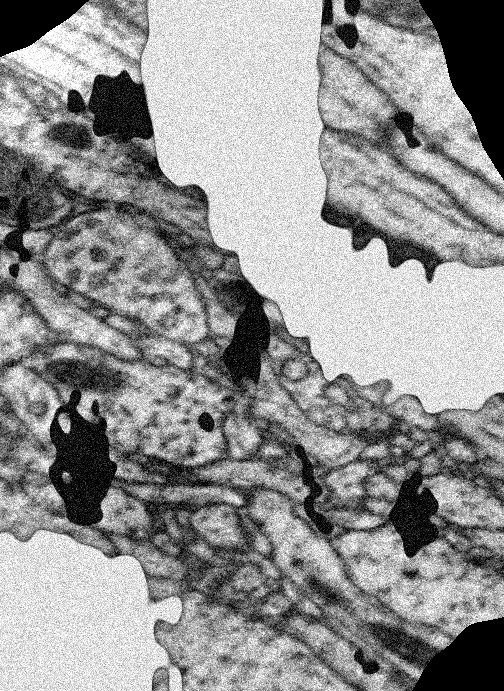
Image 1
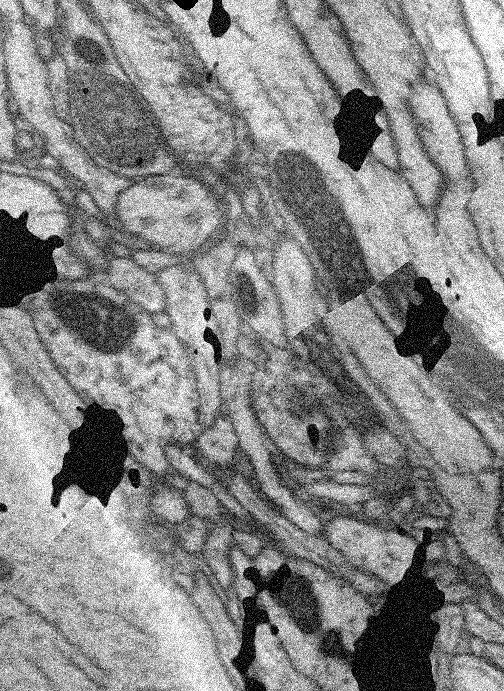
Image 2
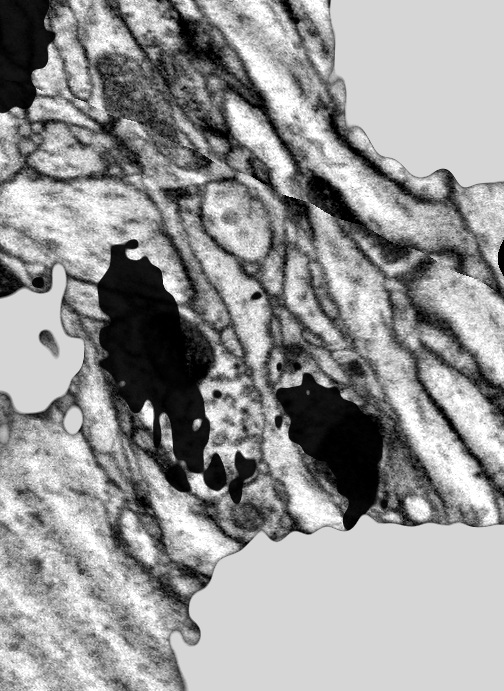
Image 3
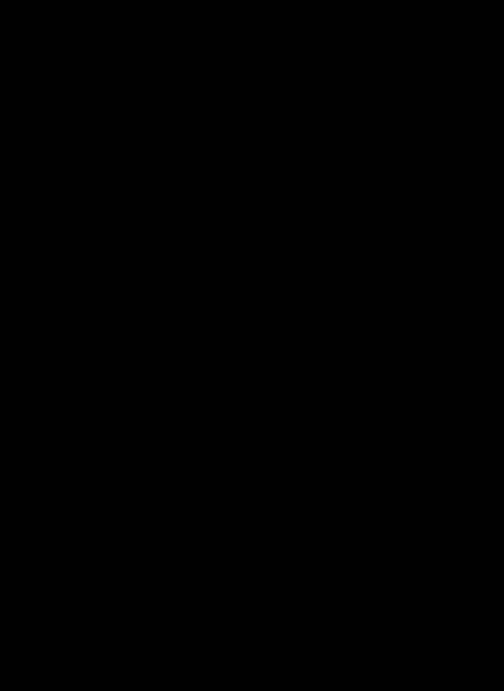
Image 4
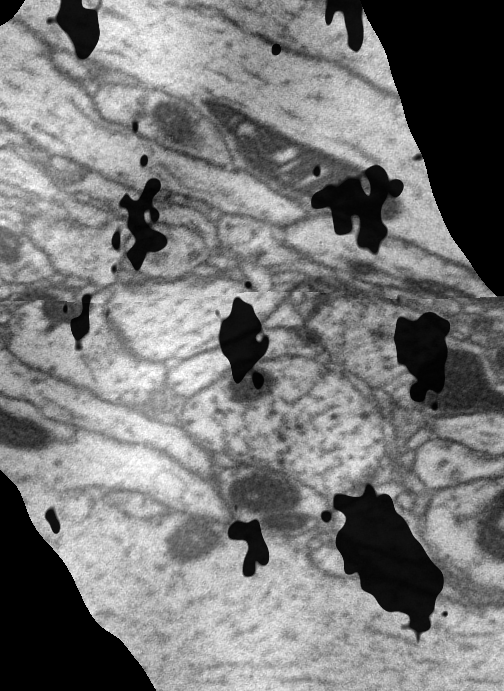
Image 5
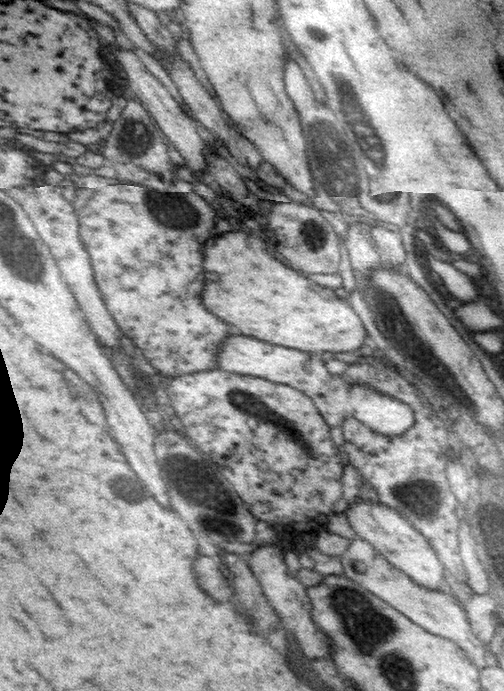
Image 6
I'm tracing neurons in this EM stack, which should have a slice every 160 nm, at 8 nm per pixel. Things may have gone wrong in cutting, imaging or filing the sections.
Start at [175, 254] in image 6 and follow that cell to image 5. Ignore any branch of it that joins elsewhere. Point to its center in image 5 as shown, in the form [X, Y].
[66, 332]

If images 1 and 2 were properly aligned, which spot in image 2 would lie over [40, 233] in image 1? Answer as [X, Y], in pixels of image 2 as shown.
[92, 159]

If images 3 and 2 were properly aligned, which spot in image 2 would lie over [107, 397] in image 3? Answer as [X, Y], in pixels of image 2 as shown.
[65, 399]

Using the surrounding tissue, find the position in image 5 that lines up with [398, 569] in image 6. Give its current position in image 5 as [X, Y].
[496, 445]

